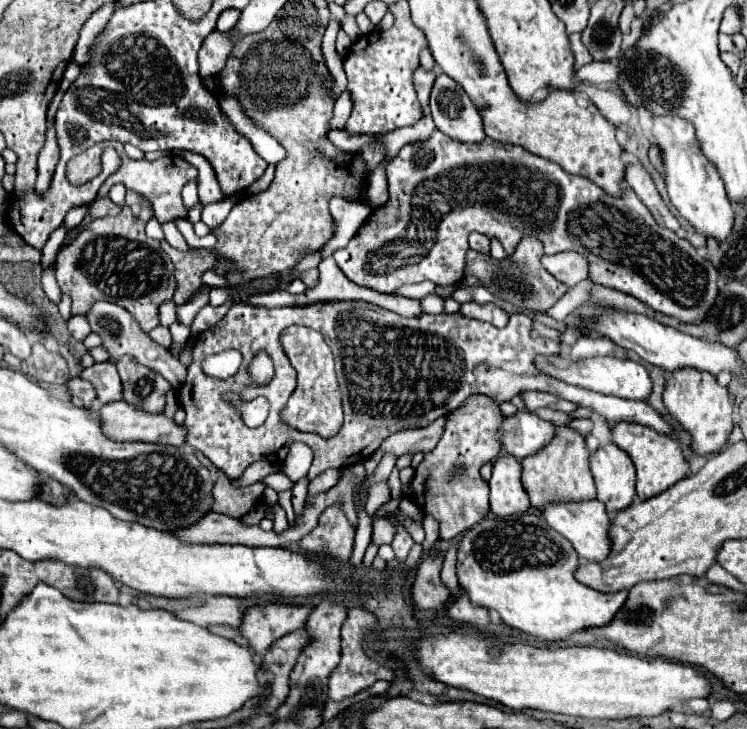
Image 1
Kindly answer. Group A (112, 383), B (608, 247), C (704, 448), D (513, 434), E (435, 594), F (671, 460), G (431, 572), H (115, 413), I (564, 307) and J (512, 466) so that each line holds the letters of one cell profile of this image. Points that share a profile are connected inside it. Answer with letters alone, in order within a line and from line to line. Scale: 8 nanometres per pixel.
A
B
C
D
E G
F
H
I
J

